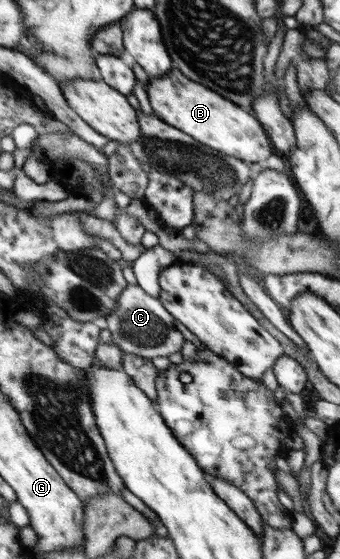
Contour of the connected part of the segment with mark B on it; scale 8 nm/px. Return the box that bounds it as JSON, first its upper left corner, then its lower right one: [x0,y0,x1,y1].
[146,70,272,165]

